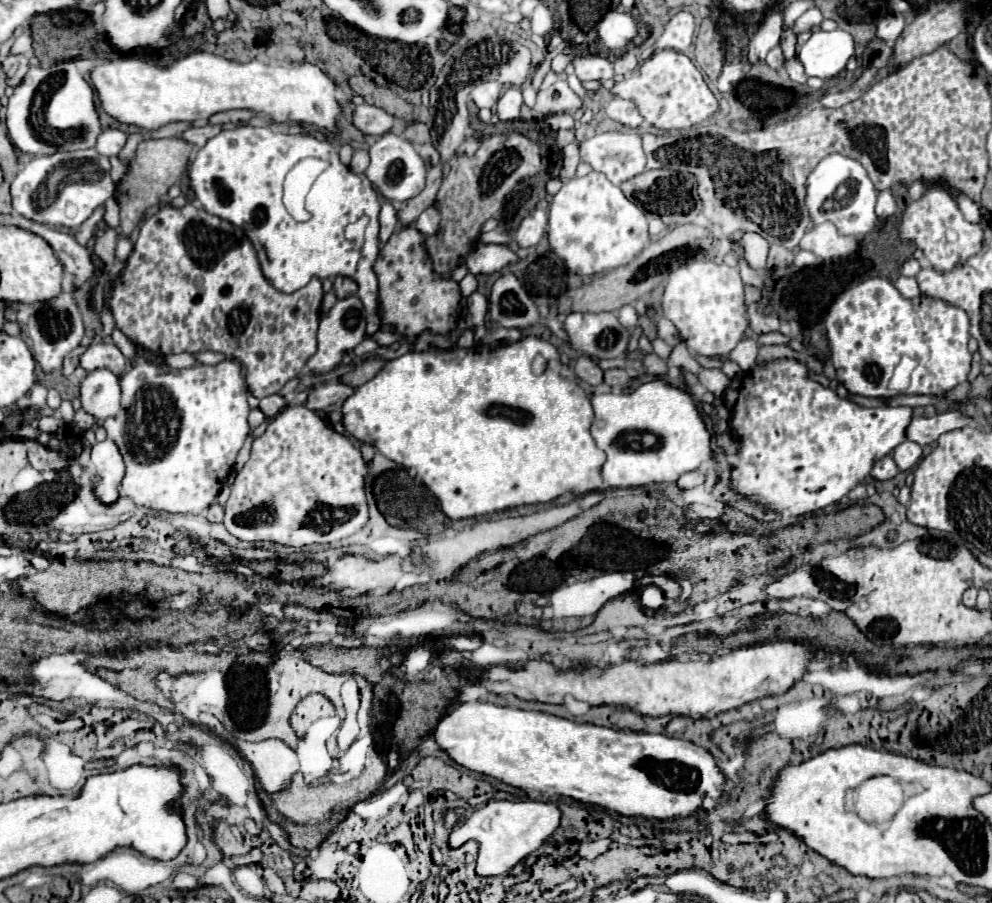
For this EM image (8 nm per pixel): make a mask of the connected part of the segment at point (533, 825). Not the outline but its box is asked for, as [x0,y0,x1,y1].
[448,800,562,876]

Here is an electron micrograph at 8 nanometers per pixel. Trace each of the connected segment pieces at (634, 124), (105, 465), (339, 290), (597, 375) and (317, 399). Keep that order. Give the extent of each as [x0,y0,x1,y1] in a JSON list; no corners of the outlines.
[[606,98,642,128],[92,440,124,504],[334,276,358,298],[574,356,602,386],[306,380,354,414]]

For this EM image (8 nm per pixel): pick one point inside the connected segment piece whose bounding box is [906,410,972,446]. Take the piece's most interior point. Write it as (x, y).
(924, 430)

